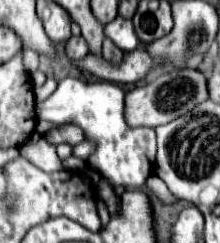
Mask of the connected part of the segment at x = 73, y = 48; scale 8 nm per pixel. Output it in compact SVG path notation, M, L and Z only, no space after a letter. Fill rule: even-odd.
M70 37L68 39L68 43L66 43L66 55L70 57L70 59L82 59L82 57L86 57L90 51L88 51L88 47L86 47L86 41L84 41L84 37Z

